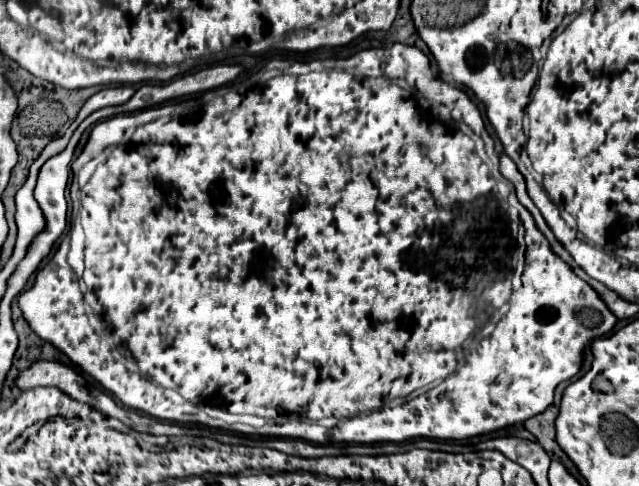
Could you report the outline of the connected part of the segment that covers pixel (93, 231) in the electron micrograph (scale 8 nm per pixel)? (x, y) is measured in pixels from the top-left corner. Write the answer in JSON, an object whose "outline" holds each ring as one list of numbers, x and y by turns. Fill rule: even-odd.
{"outline":[[396,43,396,45,392,45,392,47,386,47,386,49,366,49,366,51,360,51,360,53,356,53,356,54,355,54,355,55,352,55,352,56,350,56,350,57,348,57,348,58,330,58,330,59,325,59,325,60,319,60,319,59,314,59,314,60,310,60,310,61,298,61,298,60,295,60,295,59,292,59,292,58,281,58,281,57,280,57,280,58,279,58,279,57,274,57,274,58,271,58,271,59,270,59,270,60,269,60,269,61,268,61,268,63,267,63,267,64,266,64,266,65,265,65,265,66,264,66,264,67,263,67,263,68,262,68,262,69,261,69,261,70,259,70,259,71,258,71,258,72,257,72,257,73,255,73,255,74,253,74,253,75,251,75,251,76,250,76,250,78,249,78,249,79,244,79,244,81,236,81,236,83,232,83,232,85,224,85,224,87,220,87,220,89,210,89,210,91,204,91,204,93,202,93,202,97,200,97,200,99,182,99,182,101,174,101,174,103,166,103,166,105,160,105,160,107,154,107,154,109,144,109,144,110,141,110,141,111,139,111,139,112,136,112,136,115,129,115,129,114,120,114,120,115,115,115,115,116,113,116,113,117,111,117,111,118,109,118,109,119,114,119,114,117,122,117,122,115,124,115,124,117,126,117,126,119,124,119,124,127,110,127,110,135,112,135,112,137,114,137,114,138,116,138,116,139,114,139,114,145,113,145,113,146,111,146,111,147,112,147,112,148,109,148,109,147,107,147,107,148,106,148,106,149,104,149,104,151,102,151,102,153,100,153,100,155,98,155,98,156,96,156,96,158,94,158,94,159,90,159,90,161,89,161,89,162,88,162,88,163,86,163,86,164,84,164,84,165,83,165,83,167,82,167,82,153,80,153,80,155,78,155,78,157,76,157,76,161,74,161,74,163,72,163,72,171,74,171,74,173,76,173,76,175,74,175,74,173,73,173,73,181,72,181,72,184,71,184,71,187,70,187,70,197,71,197,71,200,72,200,72,205,73,205,73,207,72,207,72,218,71,218,71,226,70,226,70,230,69,230,69,232,68,232,68,234,67,234,67,235,64,235,64,236,63,236,63,237,62,237,62,240,61,240,61,243,60,243,60,245,59,245,59,247,58,247,58,249,57,249,57,251,56,251,56,253,54,253,54,257,52,257,52,259,50,259,50,261,48,261,48,265,46,265,46,267,44,267,44,269,42,269,42,271,38,271,38,275,36,275,36,281,34,281,34,285,32,285,32,287,30,287,30,291,22,291,22,293,20,293,20,299,18,299,18,305,20,305,20,309,22,309,22,315,24,315,24,319,26,319,26,321,28,321,28,325,30,325,30,327,32,327,32,331,34,331,34,333,36,333,36,335,38,335,38,337,42,337,42,339,44,339,44,341,48,341,48,343,52,343,52,345,54,345,54,347,56,347,56,349,60,349,60,351,62,351,62,353,66,353,66,355,68,355,68,357,70,357,70,361,72,361,72,363,76,363,76,365,80,365,80,367,82,367,82,369,84,369,84,371,86,371,86,373,90,373,90,375,92,375,92,377,94,377,94,379,96,379,96,381,98,381,98,383,100,383,100,385,102,385,102,387,104,387,104,389,108,389,108,391,110,391,110,394,111,394,111,395,112,395,112,396,113,396,113,397,114,397,114,398,115,398,115,399,116,399,116,400,118,400,118,402,119,402,119,403,120,403,120,404,122,404,122,405,123,405,123,406,124,406,124,407,130,407,130,409,138,409,138,411,144,411,144,413,148,413,148,415,152,415,152,417,156,417,156,419,162,419,162,421,176,421,176,423,180,423,180,424,185,424,185,425,186,425,186,424,195,424,195,425,201,425,201,426,205,426,205,427,210,427,210,428,211,428,211,429,230,429,230,431,236,431,236,427,237,427,237,426,238,426,238,423,243,423,243,424,248,424,248,425,244,425,244,433,252,433,252,435,272,435,272,437,294,437,294,439,306,439,306,441,312,441,312,443,320,443,320,445,326,445,326,443,384,443,384,441,392,441,392,443,400,443,400,441,406,441,406,439,414,439,414,437,428,437,428,439,466,439,466,437,476,437,476,435,484,435,484,433,492,433,492,431,498,431,498,429,502,429,502,427,510,427,510,425,516,425,516,423,522,423,522,421,526,421,526,419,530,419,530,417,534,417,534,415,538,415,538,413,542,413,542,411,544,411,544,409,546,409,546,407,548,407,548,405,550,405,550,403,552,403,552,399,554,399,554,389,556,389,556,387,558,387,558,383,562,383,562,381,570,381,570,379,572,379,572,377,574,377,574,375,578,375,578,373,580,373,580,369,582,369,582,363,584,363,584,351,586,351,586,347,588,347,588,345,590,345,590,341,592,341,592,339,598,339,598,337,602,337,602,335,606,335,606,333,610,333,610,331,612,331,612,329,614,329,614,325,616,325,616,321,618,321,618,319,616,319,616,315,614,315,614,313,612,313,612,311,610,311,610,309,608,309,608,307,606,307,606,305,604,305,604,301,602,301,602,299,600,299,600,297,598,297,598,293,596,293,596,291,594,291,594,289,592,289,592,287,590,287,590,285,588,285,588,283,584,283,584,281,582,281,582,279,580,279,580,277,578,277,578,276,576,276,576,274,575,274,575,273,574,273,574,272,573,272,573,270,572,270,572,269,571,269,571,267,568,267,568,264,567,264,567,263,565,263,565,262,564,262,564,261,563,261,563,260,562,260,562,259,561,259,561,258,560,258,560,257,558,257,558,255,556,255,556,253,554,253,554,251,552,251,552,250,551,250,551,248,550,248,550,245,549,245,549,243,548,243,548,241,547,241,547,239,546,239,546,237,545,237,545,236,544,236,544,235,542,235,542,233,540,233,540,231,538,231,538,229,536,229,536,225,534,225,534,219,532,219,532,215,530,215,530,213,528,213,528,211,526,211,526,208,525,208,525,207,523,207,523,206,522,206,522,205,521,205,521,204,520,204,520,202,519,202,519,201,518,201,518,199,517,199,517,197,516,197,516,194,515,194,515,192,514,192,514,191,512,191,512,192,511,192,511,193,510,193,510,195,509,195,509,197,508,197,508,204,509,204,509,206,515,206,515,207,516,207,516,208,517,208,517,209,518,209,518,213,519,213,519,218,520,218,520,221,522,221,522,225,524,225,524,229,526,229,526,233,528,233,528,241,526,241,526,269,524,269,524,275,522,275,522,279,520,279,520,280,518,280,518,279,517,279,517,280,516,280,516,279,515,279,515,278,512,278,512,279,511,279,511,281,512,281,512,290,513,290,513,292,514,292,514,293,512,293,512,297,510,297,510,304,509,304,509,302,506,302,506,303,505,303,505,304,504,304,504,306,503,306,503,307,502,307,502,308,503,308,503,309,502,309,502,308,501,308,501,310,500,310,500,309,498,309,498,310,496,310,496,311,495,311,495,312,494,312,494,313,493,313,493,315,492,315,492,316,491,316,491,318,490,318,490,319,489,319,489,322,488,322,488,323,487,323,487,324,486,324,486,325,485,325,485,326,484,326,484,327,483,327,483,328,482,328,482,329,481,329,481,330,480,330,480,332,479,332,479,336,480,336,480,338,479,338,479,340,478,340,478,339,472,339,472,336,471,336,471,337,470,337,470,333,472,333,472,331,474,331,474,329,476,329,476,323,474,323,474,321,470,321,470,319,468,319,468,315,466,315,466,313,464,313,464,309,476,309,476,307,472,307,472,305,484,305,484,297,482,297,482,293,484,293,484,291,486,291,486,289,490,289,490,287,492,287,492,285,494,285,494,283,496,283,496,281,498,281,498,277,500,277,500,281,504,281,504,279,506,279,506,277,508,277,508,275,510,275,510,271,512,271,512,267,514,267,514,263,512,263,512,259,514,259,514,257,516,257,516,247,518,247,518,229,520,229,520,221,512,221,512,223,510,223,510,219,508,219,508,215,506,215,506,211,504,211,504,209,502,209,502,205,500,205,500,203,498,203,498,195,496,195,496,197,494,197,494,193,492,193,492,189,494,189,494,185,496,185,496,181,494,181,494,179,492,179,492,177,495,177,495,174,494,174,494,173,495,173,495,172,500,172,500,171,499,171,499,156,498,156,498,155,497,155,497,154,496,154,496,152,495,152,495,147,494,147,494,141,493,141,493,139,492,139,492,138,491,138,491,137,490,137,490,135,489,135,489,134,488,134,488,133,486,133,486,129,482,129,482,127,484,127,484,128,485,128,485,125,484,125,484,122,483,122,483,119,482,119,482,117,481,117,481,114,480,114,480,111,479,111,479,110,478,110,478,108,477,108,477,107,476,107,476,105,475,105,475,104,474,104,474,103,473,103,473,102,472,102,472,101,470,101,470,99,468,99,468,95,466,95,466,93,464,93,464,91,460,91,460,89,456,89,456,87,452,87,452,85,448,85,448,83,446,83,446,81,444,81,444,79,440,79,440,77,438,77,438,75,436,75,436,73,434,73,434,71,432,71,432,67,430,67,430,59,428,59,428,57,426,57,426,55,424,55,424,53,422,53,422,51,420,51,420,49,416,49,416,47,410,47,410,45,402,45,402,43],[85,281,86,281,86,283,90,283,90,285,94,285,94,283,95,283,95,288,98,288,98,287,100,287,100,289,108,289,108,288,109,288,109,289,110,289,110,290,109,290,109,291,107,291,107,290,105,290,105,291,96,291,96,293,92,293,92,295,94,295,94,297,96,297,96,301,98,301,98,303,100,303,100,305,98,305,98,307,102,307,102,313,104,313,104,315,106,315,106,317,108,317,108,321,110,321,110,325,112,325,112,331,114,331,114,335,116,335,116,337,118,337,118,339,120,339,120,345,122,345,122,347,118,347,118,346,113,346,113,347,112,347,112,346,110,346,110,345,108,345,108,343,106,343,106,342,107,342,107,341,105,341,105,340,106,340,106,338,107,338,107,336,106,336,106,335,105,335,105,333,106,333,106,332,111,332,111,331,110,331,110,328,105,328,105,324,104,324,104,322,103,322,103,320,102,320,102,319,101,319,101,318,99,318,99,317,97,317,97,316,96,316,96,315,95,315,95,314,94,314,94,312,89,312,89,310,90,310,90,307,89,307,89,306,88,306,88,304,87,304,87,303,86,303,86,302,85,302,85,300,84,300,84,301,82,301,82,294,83,294,83,297,84,297,84,295,85,295,85,293,86,293,86,291,87,291,87,284,86,284,86,283,85,283],[464,354,465,354,465,363,464,363,464,365,462,365,462,367,460,367,460,369,456,369,456,365,458,365,458,361,460,361,460,359,462,359,462,355,464,355],[436,381,440,381,440,383,438,383,438,385,436,385,436,387,430,387,430,389,426,389,426,391,422,391,422,393,416,393,416,395,412,395,412,393,414,393,414,391,418,391,418,389,422,389,422,387,428,387,428,385,430,385,430,383,436,383],[232,413,252,413,252,415,253,415,253,416,251,416,251,415,237,415,237,422,236,422,236,417,235,417,235,425,234,425,234,427,232,427,232,424,233,424,233,423,234,423,234,414,232,414],[255,415,262,415,262,417,268,417,268,419,276,419,276,417,278,417,278,415,286,415,286,417,292,417,292,421,286,421,286,423,284,423,284,425,276,425,276,423,270,423,270,425,266,425,266,427,262,427,262,426,263,426,263,425,265,425,265,424,266,424,266,422,267,422,267,421,266,421,266,419,264,419,264,418,262,418,262,417,259,417,259,416,255,416],[324,417,336,417,336,419,340,419,340,421,338,421,338,425,336,425,336,427,332,427,332,429,328,429,328,427,324,427,324,425,318,425,318,423,314,423,314,421,318,421,318,419,324,419]]}

